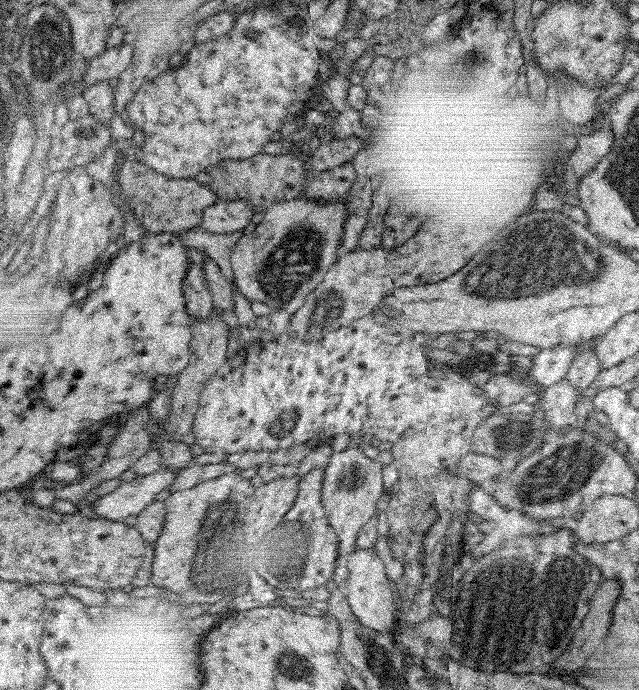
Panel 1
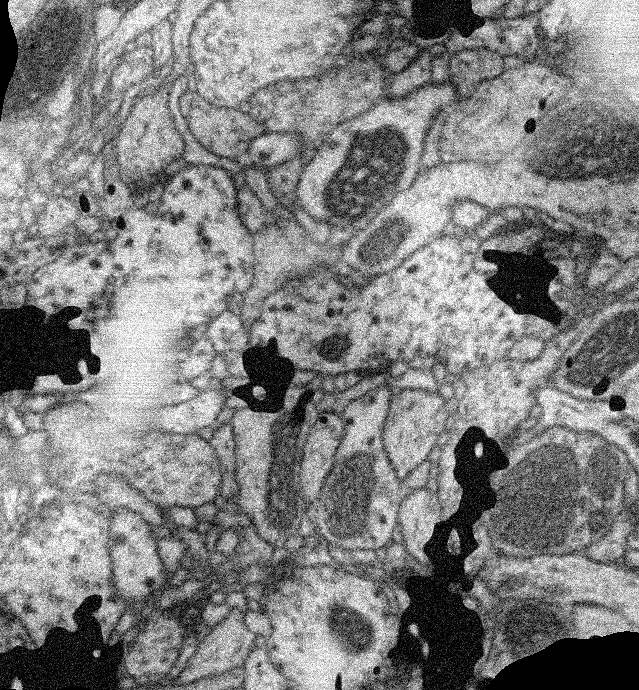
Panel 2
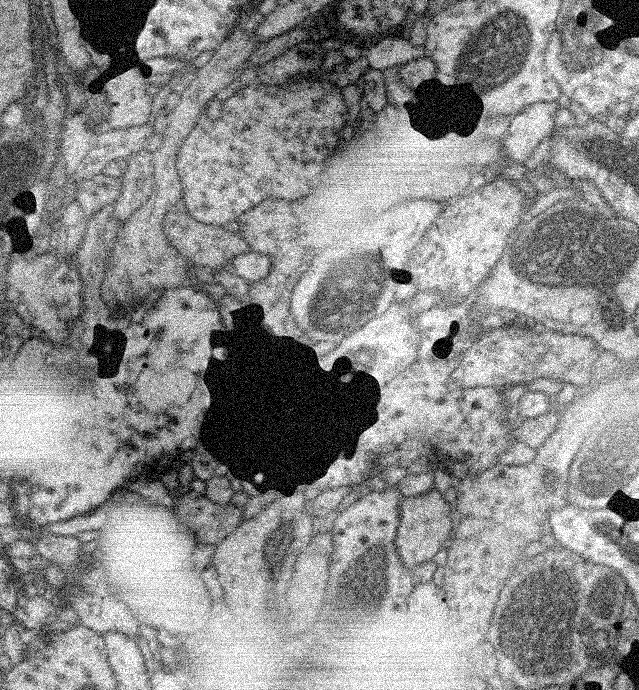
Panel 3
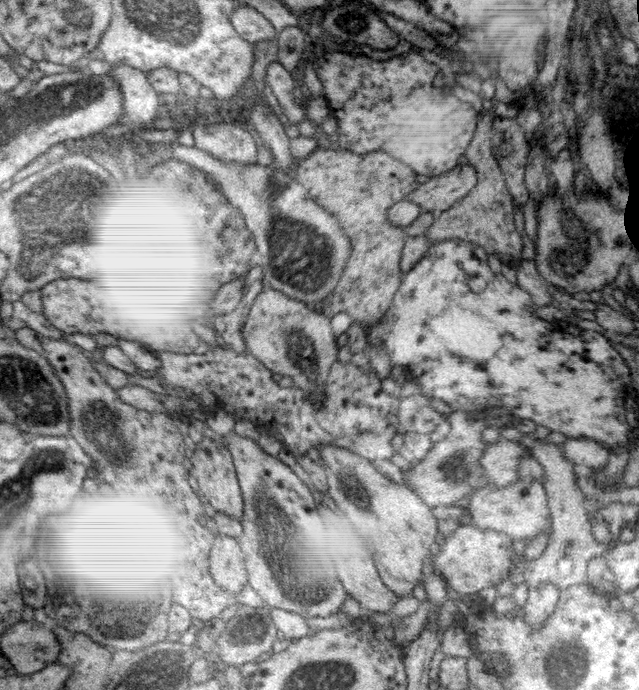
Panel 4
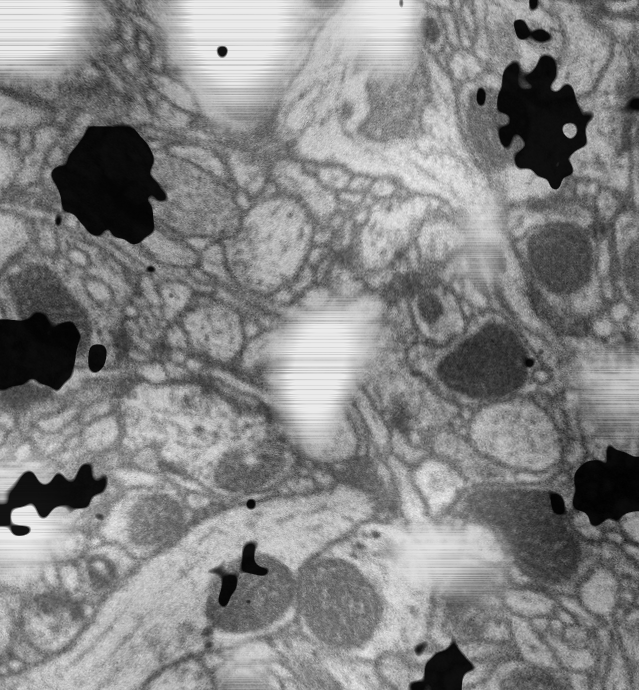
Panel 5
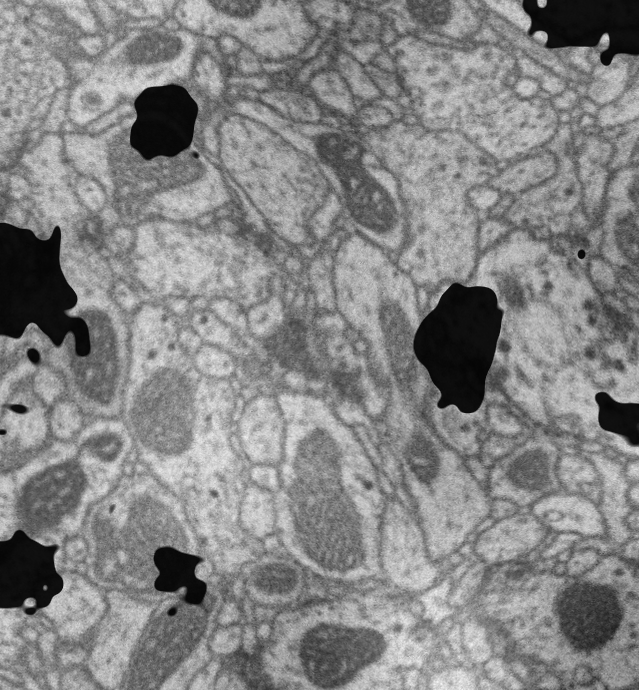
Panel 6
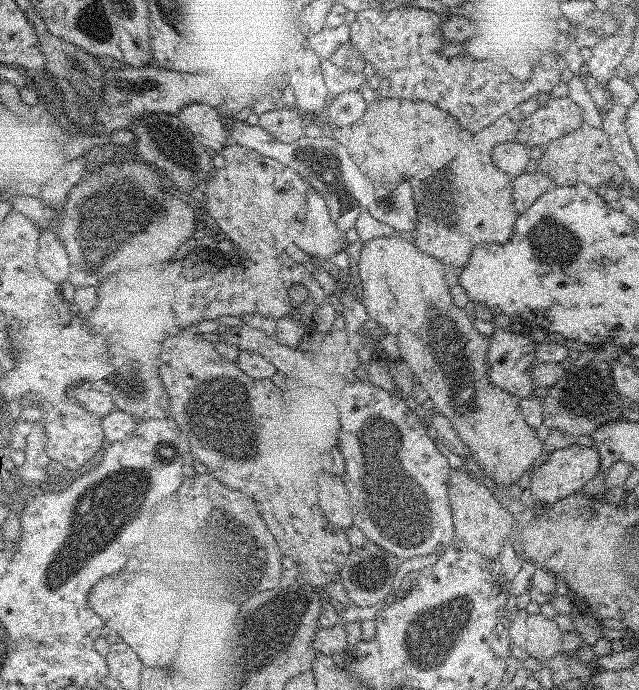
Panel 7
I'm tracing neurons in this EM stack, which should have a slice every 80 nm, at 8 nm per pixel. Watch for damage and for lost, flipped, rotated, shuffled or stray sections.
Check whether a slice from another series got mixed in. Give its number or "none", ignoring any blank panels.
5

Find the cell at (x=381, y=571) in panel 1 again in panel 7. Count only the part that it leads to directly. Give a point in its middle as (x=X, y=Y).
(x=335, y=497)

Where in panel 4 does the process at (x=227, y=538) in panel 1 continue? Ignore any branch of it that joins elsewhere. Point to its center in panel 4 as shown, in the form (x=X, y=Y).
(x=394, y=523)

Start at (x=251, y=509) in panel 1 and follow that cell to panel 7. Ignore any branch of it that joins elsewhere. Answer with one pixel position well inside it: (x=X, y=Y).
(x=477, y=519)

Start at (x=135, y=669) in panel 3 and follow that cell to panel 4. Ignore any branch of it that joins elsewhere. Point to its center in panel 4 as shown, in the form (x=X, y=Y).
(x=542, y=601)

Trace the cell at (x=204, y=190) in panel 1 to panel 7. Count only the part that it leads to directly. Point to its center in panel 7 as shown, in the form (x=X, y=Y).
(x=561, y=115)

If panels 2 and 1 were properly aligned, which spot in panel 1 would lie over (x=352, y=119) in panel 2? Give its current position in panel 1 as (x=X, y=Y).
(x=281, y=201)

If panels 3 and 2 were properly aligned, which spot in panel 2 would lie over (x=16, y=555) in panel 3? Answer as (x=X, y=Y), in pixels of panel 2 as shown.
(x=19, y=418)

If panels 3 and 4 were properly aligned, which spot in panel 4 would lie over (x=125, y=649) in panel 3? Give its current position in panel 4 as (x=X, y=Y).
(x=534, y=613)

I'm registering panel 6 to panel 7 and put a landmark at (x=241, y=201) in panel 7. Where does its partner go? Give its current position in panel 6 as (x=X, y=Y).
(x=257, y=174)

